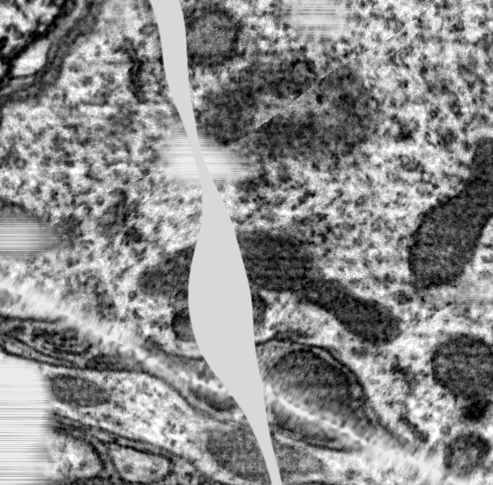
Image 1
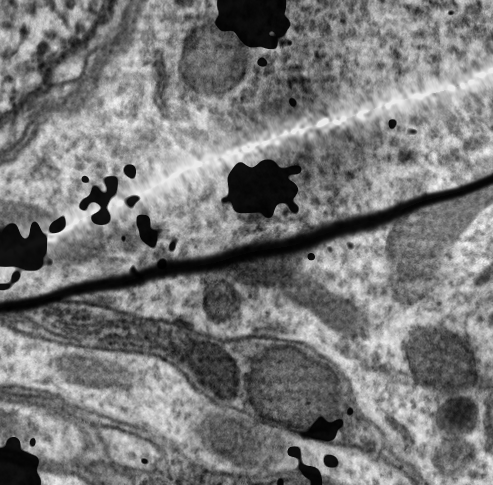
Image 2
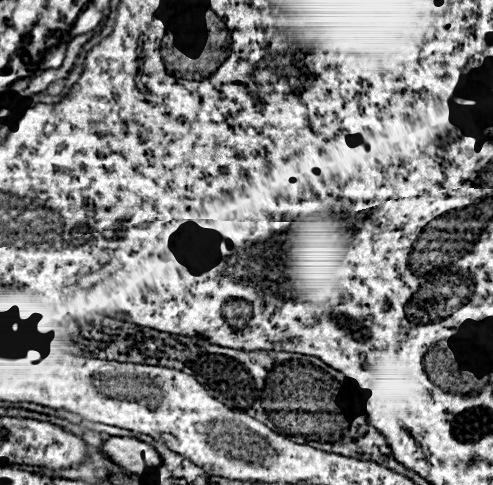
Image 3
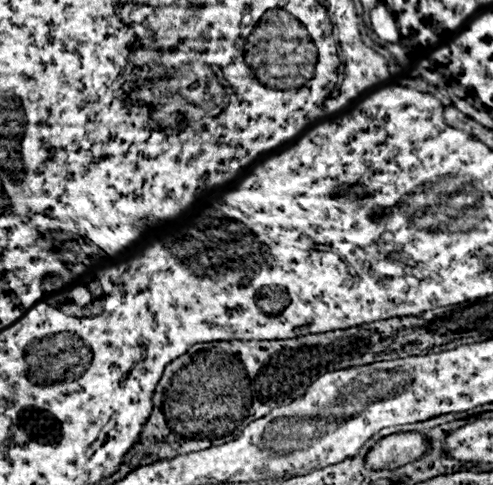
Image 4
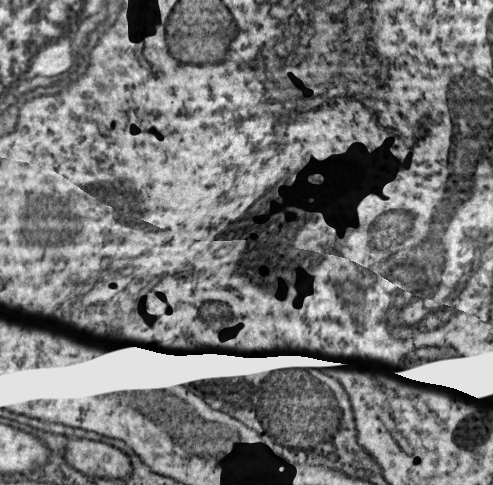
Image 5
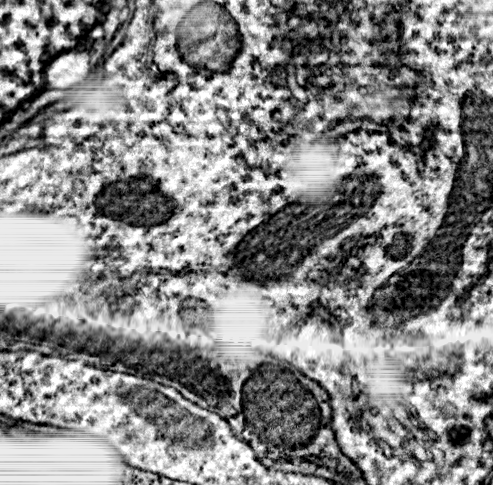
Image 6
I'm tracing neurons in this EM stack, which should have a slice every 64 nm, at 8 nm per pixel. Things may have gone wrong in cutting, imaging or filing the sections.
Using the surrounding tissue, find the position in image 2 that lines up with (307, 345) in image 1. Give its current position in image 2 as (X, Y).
(290, 341)

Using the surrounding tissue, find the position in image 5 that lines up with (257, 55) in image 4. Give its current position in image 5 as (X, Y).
(224, 31)

